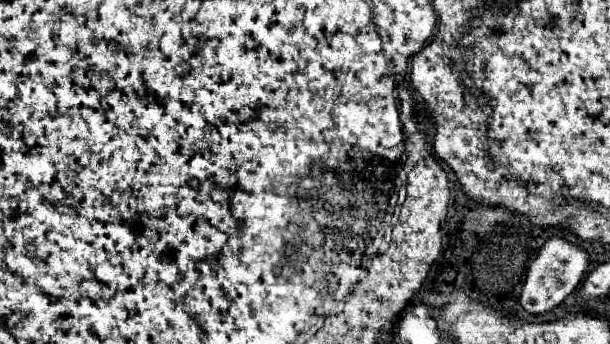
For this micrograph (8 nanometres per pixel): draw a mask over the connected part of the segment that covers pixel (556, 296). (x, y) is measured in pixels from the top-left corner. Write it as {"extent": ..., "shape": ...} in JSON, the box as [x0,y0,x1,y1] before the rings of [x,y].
{"extent":[519,237,589,315],"shape":[[[563,237],[549,239],[527,271],[527,279],[519,295],[521,307],[531,315],[541,315],[559,307],[563,299],[571,295],[577,289],[577,285],[583,281],[587,267],[589,267],[589,255],[585,253],[585,249],[581,249],[579,245],[567,243]]]}

